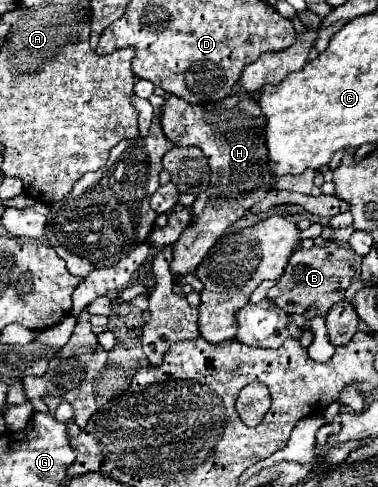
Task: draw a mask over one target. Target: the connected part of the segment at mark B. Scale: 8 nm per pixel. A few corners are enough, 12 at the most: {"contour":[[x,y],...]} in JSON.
{"contour":[[336,241],[296,251],[268,291],[312,319],[342,301],[356,253]]}

